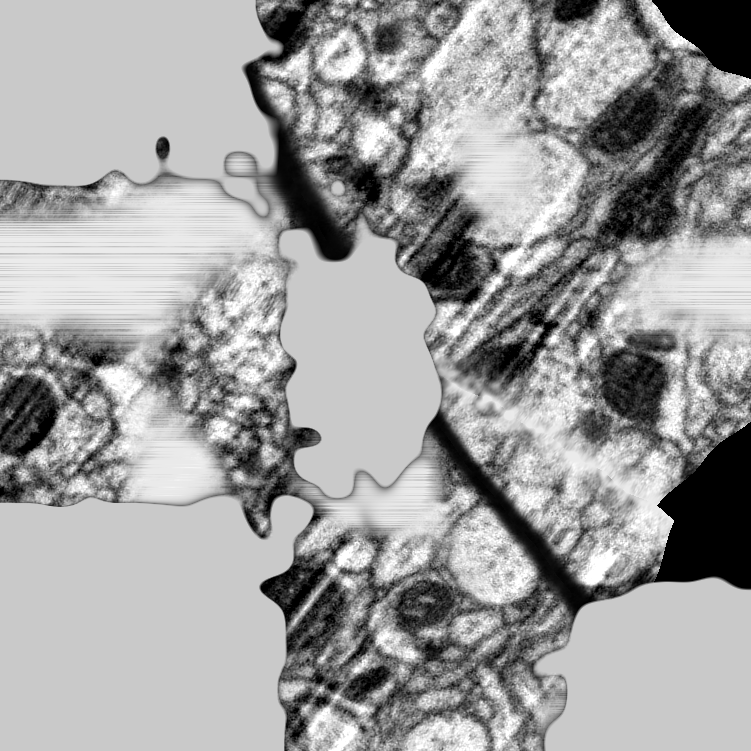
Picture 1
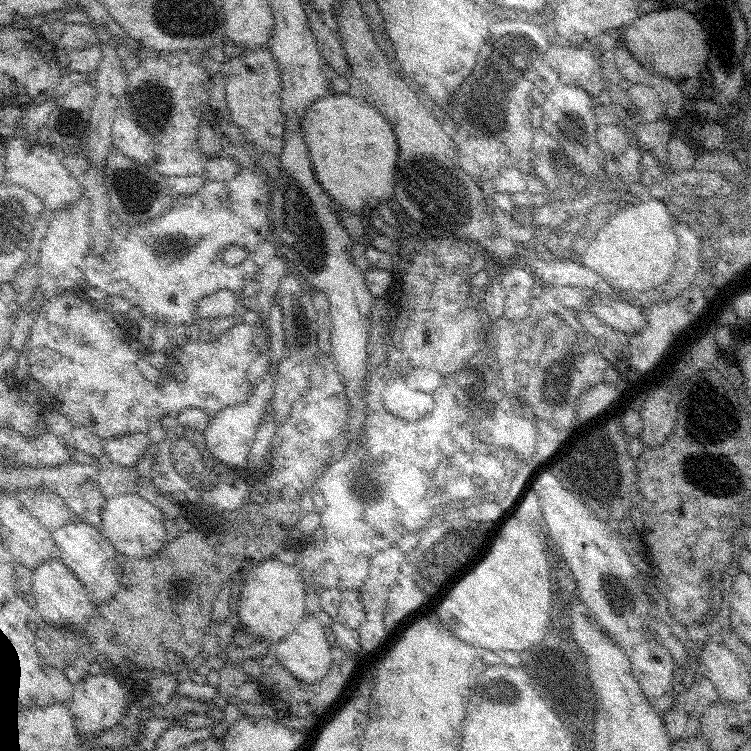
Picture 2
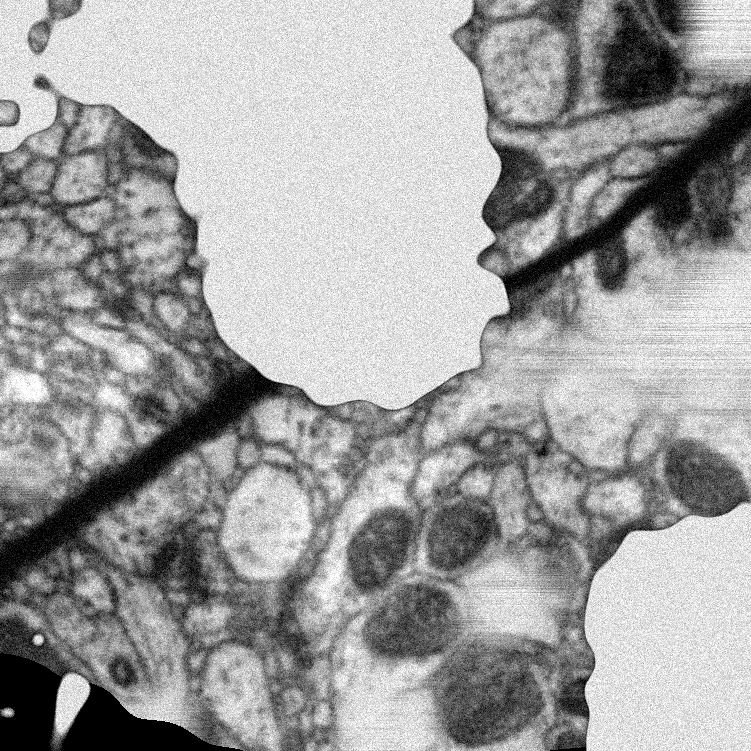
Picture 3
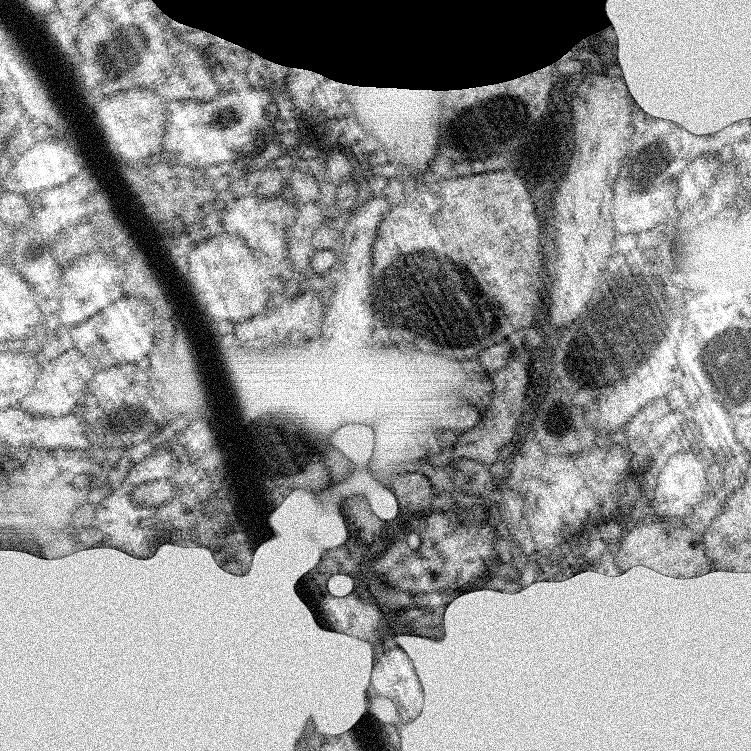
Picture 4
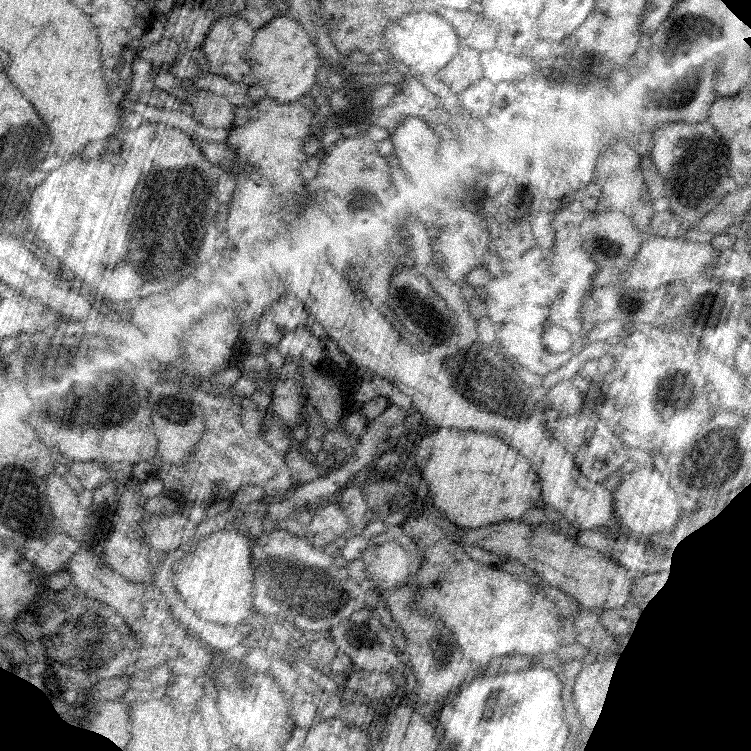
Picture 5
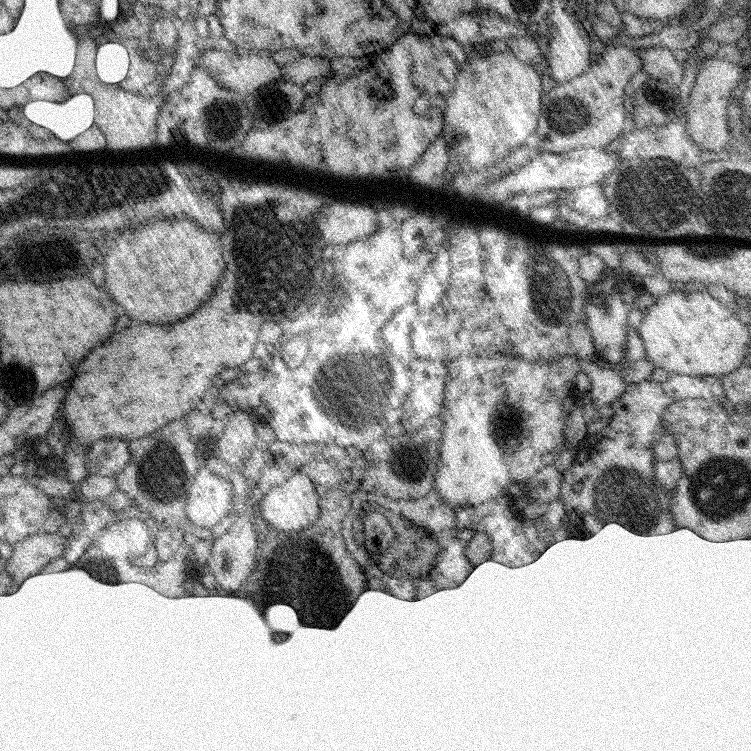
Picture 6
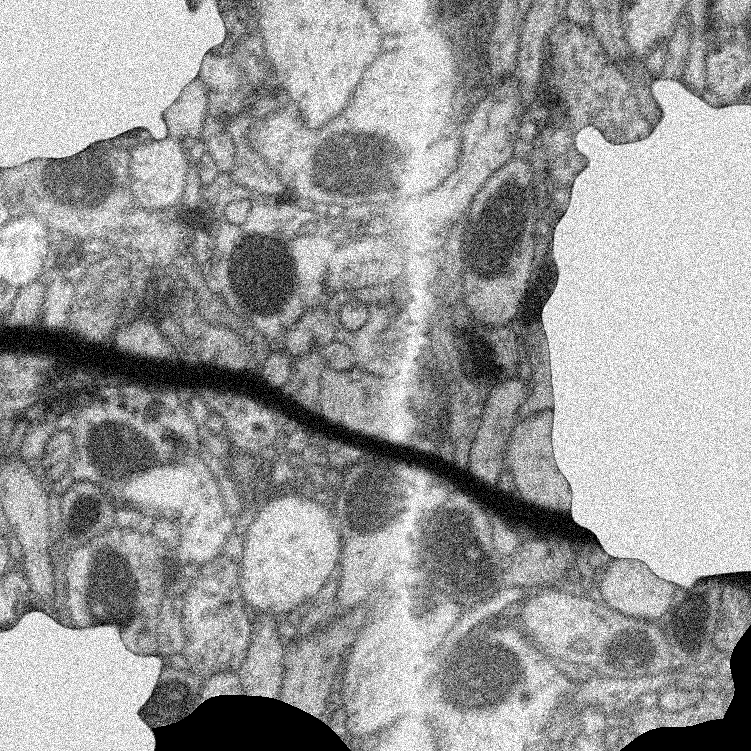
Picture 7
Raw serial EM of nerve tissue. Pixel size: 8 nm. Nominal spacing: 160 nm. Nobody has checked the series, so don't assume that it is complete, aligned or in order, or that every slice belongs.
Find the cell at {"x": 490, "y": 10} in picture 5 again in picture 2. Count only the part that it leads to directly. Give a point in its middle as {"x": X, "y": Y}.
{"x": 52, "y": 510}

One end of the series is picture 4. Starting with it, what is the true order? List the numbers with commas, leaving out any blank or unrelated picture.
4, 5, 2, 7, 1, 6, 3

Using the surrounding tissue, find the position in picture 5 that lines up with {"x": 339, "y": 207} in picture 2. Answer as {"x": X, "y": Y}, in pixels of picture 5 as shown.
{"x": 467, "y": 423}

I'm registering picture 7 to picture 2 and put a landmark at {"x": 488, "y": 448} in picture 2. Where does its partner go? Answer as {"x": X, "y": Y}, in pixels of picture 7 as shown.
{"x": 393, "y": 275}

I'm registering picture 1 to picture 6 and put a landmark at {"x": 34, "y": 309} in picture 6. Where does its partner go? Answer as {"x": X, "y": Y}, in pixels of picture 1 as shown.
{"x": 605, "y": 73}

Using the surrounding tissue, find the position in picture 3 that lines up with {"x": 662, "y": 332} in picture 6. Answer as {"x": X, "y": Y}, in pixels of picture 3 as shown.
{"x": 290, "y": 478}

